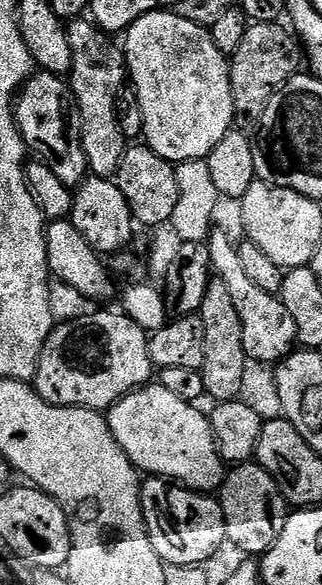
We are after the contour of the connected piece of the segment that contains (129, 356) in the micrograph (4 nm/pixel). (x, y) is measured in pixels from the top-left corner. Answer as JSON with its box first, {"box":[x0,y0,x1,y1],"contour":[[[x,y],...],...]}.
{"box":[33,308,153,411],"contour":[[[99,308],[96,314],[75,318],[72,322],[60,321],[52,330],[49,340],[39,357],[33,379],[36,392],[54,406],[83,406],[87,410],[110,411],[132,390],[152,381],[153,367],[149,356],[149,334],[142,330],[125,312],[110,314],[107,308]]]}

